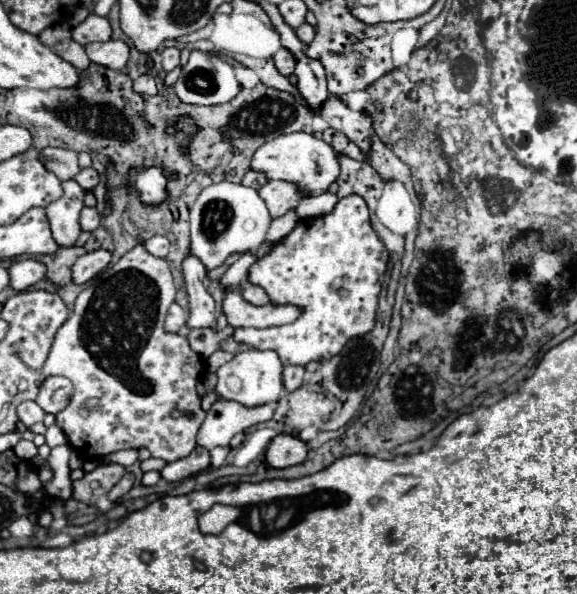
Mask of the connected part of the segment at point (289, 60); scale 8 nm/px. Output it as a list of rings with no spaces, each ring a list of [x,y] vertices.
[[[280,48],[280,50],[274,54],[274,64],[276,64],[276,68],[280,70],[280,74],[290,76],[290,74],[294,72],[294,68],[296,68],[296,58],[294,58],[294,54],[292,54],[290,50]]]

